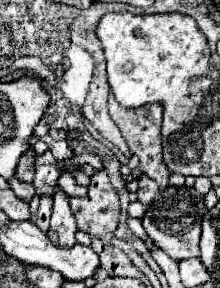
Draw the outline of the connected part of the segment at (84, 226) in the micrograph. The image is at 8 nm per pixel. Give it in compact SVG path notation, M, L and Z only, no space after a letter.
M95 171L87 189L89 191L85 197L69 197L69 205L79 231L89 233L91 237L111 235L117 229L121 211L117 191L109 183L107 171Z

